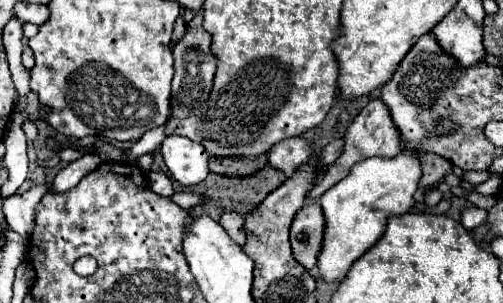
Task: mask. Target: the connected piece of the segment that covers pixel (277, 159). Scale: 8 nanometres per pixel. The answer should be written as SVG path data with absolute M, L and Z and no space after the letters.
M291 137L287 141L281 141L267 155L269 165L285 173L287 177L293 177L301 165L307 165L311 161L311 157L313 157L313 147L301 137Z

